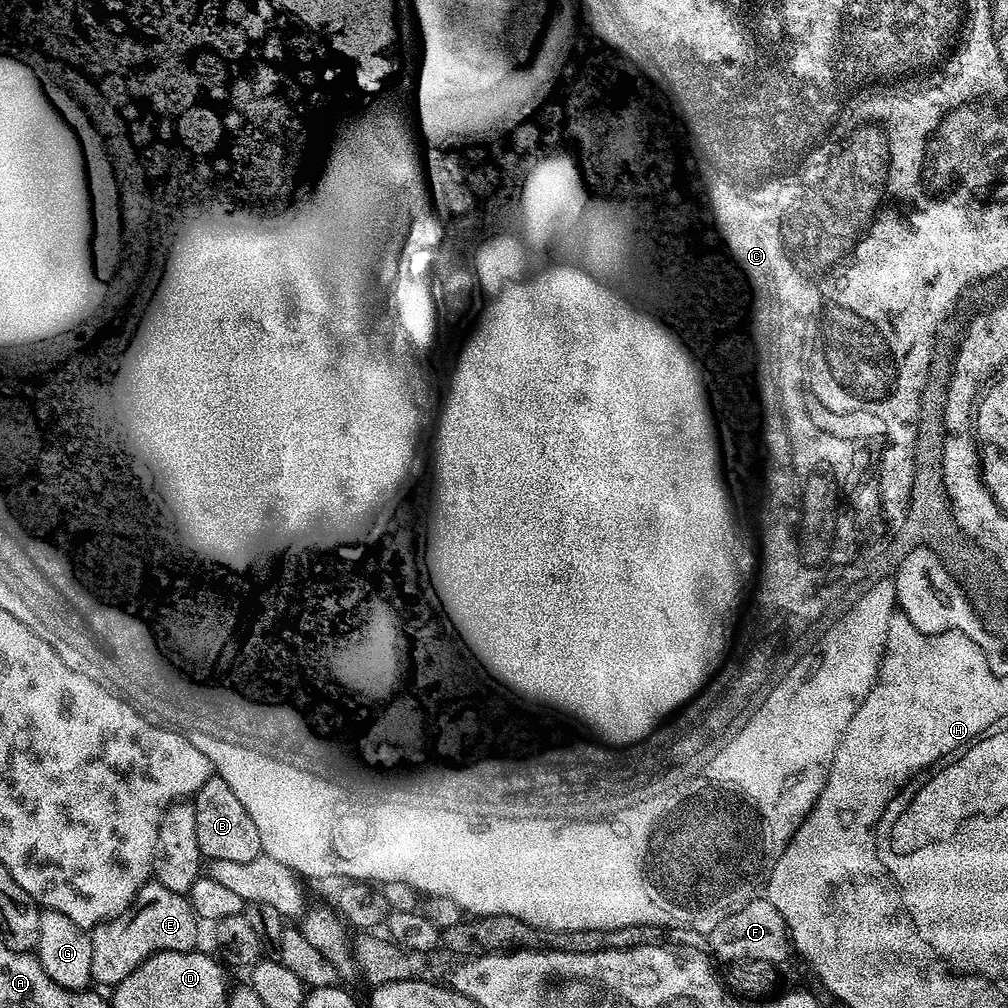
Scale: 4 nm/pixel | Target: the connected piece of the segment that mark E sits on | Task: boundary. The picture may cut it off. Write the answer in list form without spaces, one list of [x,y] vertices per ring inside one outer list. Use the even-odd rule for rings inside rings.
[[[155,882],[144,884],[134,910],[122,916],[115,916],[108,923],[91,929],[92,976],[95,983],[109,984],[109,986],[121,984],[139,964],[146,962],[146,958],[150,958],[156,952],[193,951],[199,945],[196,943],[200,940],[200,927],[202,927],[202,921],[192,909],[192,901],[187,895],[166,890],[166,886]]]

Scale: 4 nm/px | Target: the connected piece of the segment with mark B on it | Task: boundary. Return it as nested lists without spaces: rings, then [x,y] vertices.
[[[213,774],[197,790],[191,801],[194,806],[194,826],[198,834],[198,846],[201,857],[211,862],[254,862],[265,851],[262,838],[258,838],[258,826],[250,814],[246,814],[246,806],[238,802],[238,794],[226,786],[221,776]]]

